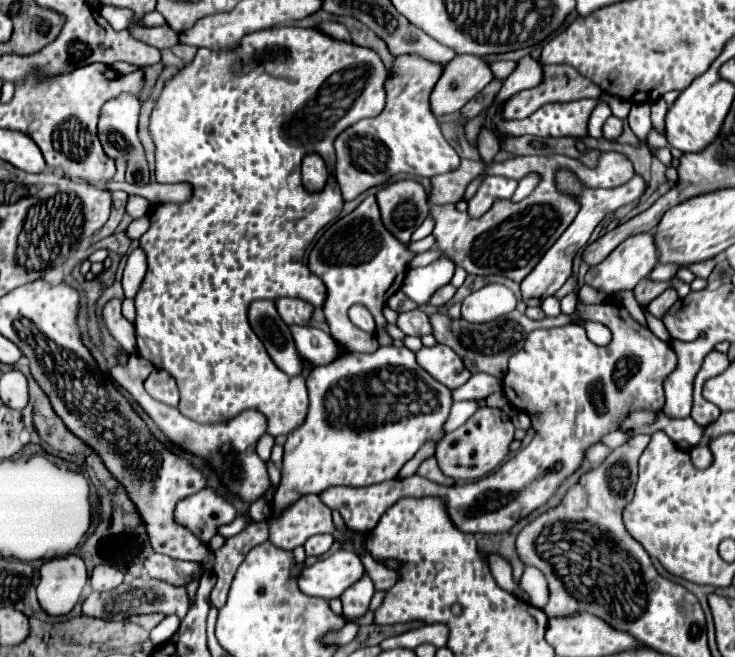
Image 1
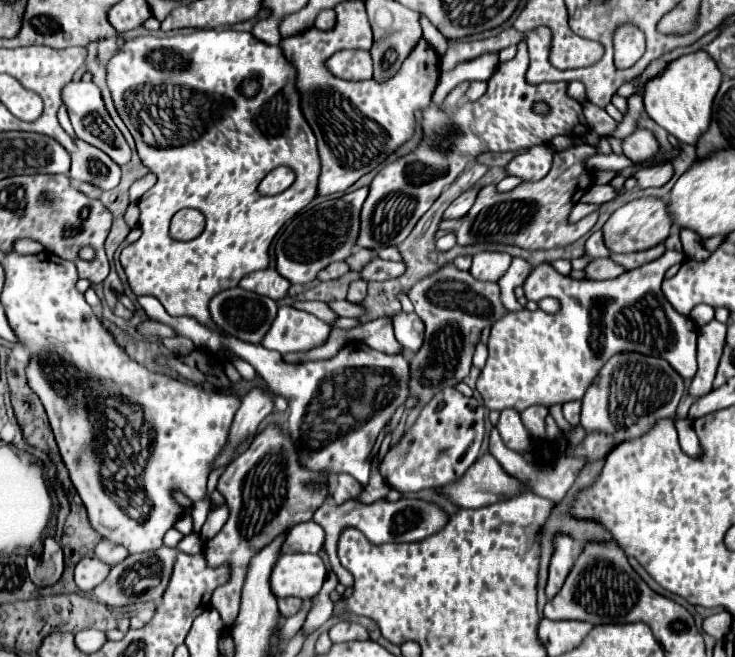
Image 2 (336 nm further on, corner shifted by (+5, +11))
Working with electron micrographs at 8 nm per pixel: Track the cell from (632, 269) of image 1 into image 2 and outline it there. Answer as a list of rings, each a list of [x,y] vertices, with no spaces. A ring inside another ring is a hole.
[[[642,197],[616,209],[612,217],[606,221],[602,231],[604,231],[604,243],[610,253],[638,253],[662,243],[672,231],[672,219],[668,215],[664,199]]]

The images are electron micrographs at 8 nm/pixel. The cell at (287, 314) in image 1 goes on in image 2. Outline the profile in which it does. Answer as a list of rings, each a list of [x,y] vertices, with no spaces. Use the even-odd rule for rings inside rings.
[[[268,267],[268,269],[256,271],[256,273],[250,273],[248,277],[244,277],[240,281],[240,287],[260,293],[260,295],[268,295],[274,301],[280,301],[288,295],[290,281],[284,279],[274,267]]]

